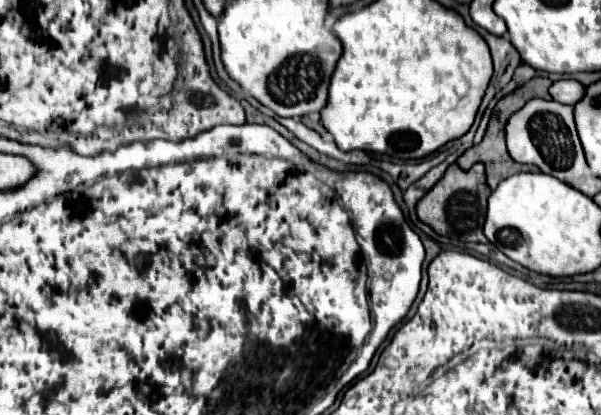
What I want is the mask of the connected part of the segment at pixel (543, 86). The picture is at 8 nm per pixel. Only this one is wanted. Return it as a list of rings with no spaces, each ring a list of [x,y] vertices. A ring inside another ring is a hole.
[[[533,78],[533,80],[525,82],[523,86],[519,86],[515,92],[503,96],[503,98],[497,102],[497,106],[495,106],[495,110],[493,110],[493,114],[491,114],[491,120],[489,120],[487,132],[485,132],[485,136],[483,136],[483,142],[477,144],[477,146],[471,146],[469,150],[463,152],[463,156],[457,160],[459,168],[469,170],[475,162],[483,162],[483,164],[485,164],[485,172],[487,172],[487,184],[489,184],[491,190],[501,182],[501,178],[507,178],[507,176],[511,176],[511,174],[517,174],[517,172],[537,172],[535,166],[525,166],[525,164],[517,164],[517,162],[511,160],[511,156],[509,156],[509,152],[507,152],[507,146],[505,146],[505,126],[507,126],[507,120],[513,116],[513,112],[521,110],[527,100],[531,100],[531,98],[545,98],[545,100],[549,100],[549,98],[551,98],[549,92],[547,92],[549,86],[551,86],[551,80],[549,80],[549,78]]]

